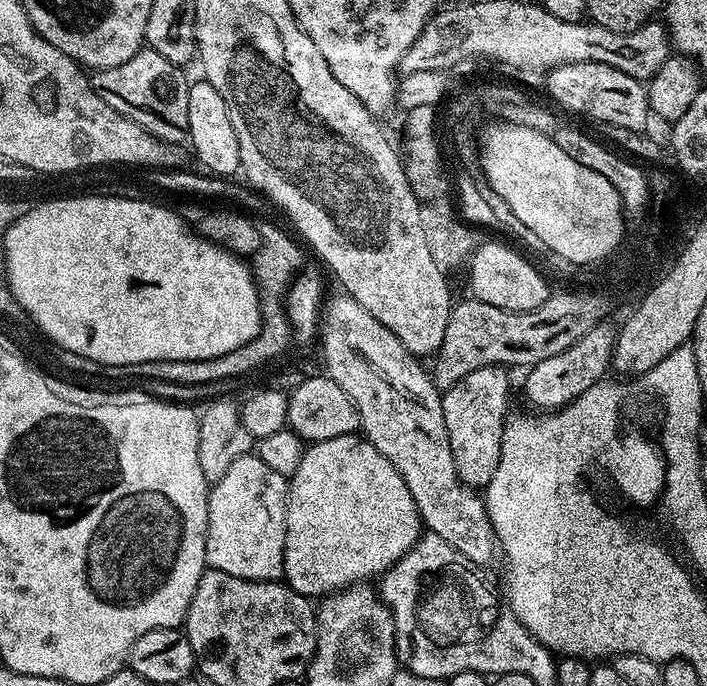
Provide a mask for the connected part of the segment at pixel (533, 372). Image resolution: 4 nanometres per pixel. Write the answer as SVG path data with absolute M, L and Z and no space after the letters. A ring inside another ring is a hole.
M597 326L556 357L545 358L529 367L524 380L524 396L536 410L555 410L569 404L578 394L590 390L600 380L609 375L612 363L614 332L607 326Z

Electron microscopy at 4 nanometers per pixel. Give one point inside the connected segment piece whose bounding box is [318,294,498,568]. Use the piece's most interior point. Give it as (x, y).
(400, 408)

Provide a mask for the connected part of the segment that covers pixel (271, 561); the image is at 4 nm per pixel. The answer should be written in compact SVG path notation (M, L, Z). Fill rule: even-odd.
M259 455L238 458L208 490L208 529L204 563L243 580L279 581L284 574L284 539L289 481L270 470Z

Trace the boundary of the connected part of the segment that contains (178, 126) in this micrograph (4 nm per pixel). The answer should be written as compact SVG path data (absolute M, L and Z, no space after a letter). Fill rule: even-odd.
M143 47L122 66L102 68L91 73L92 89L118 114L130 118L138 126L145 128L151 136L165 140L167 144L183 145L188 140L188 115L186 109L189 77L184 77L183 67L166 62L162 54L153 48Z

